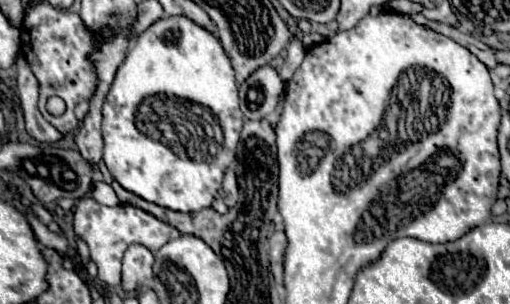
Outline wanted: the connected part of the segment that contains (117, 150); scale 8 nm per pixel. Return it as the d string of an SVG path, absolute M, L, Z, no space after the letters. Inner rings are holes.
M170 16L170 18L162 18L158 20L156 24L152 24L148 30L144 30L132 50L126 54L122 66L118 68L116 72L116 78L112 82L112 88L110 92L106 94L106 100L104 100L104 110L102 110L102 138L104 138L104 162L112 174L112 178L128 192L148 200L148 202L154 202L158 206L164 206L164 208L170 208L170 210L176 210L176 212L198 212L198 210L204 210L204 208L210 208L212 206L212 200L216 196L216 192L222 188L222 178L224 178L224 170L228 166L232 166L233 162L236 162L236 149L238 142L240 142L240 130L242 130L242 112L240 112L238 84L234 80L234 70L230 66L230 60L220 44L220 40L216 36L212 36L208 30L200 28L198 24L194 24L192 20L184 18L184 16ZM142 104L148 106L148 112L142 114ZM192 104L198 104L202 108L206 108L208 112L202 112L202 114L194 114L194 110L190 110ZM138 122L140 126L144 128L146 124L148 126L160 126L160 130L140 130L138 128Z

